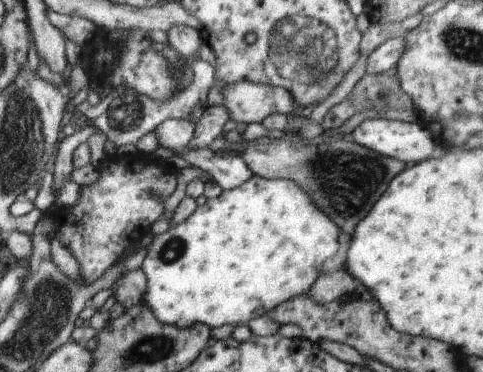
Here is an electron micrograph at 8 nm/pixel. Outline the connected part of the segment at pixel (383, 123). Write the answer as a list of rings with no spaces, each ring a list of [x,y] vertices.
[[[383,115],[380,119],[366,119],[350,136],[356,144],[382,156],[398,159],[406,165],[414,165],[432,156],[436,142],[433,136],[416,123],[393,121]]]

